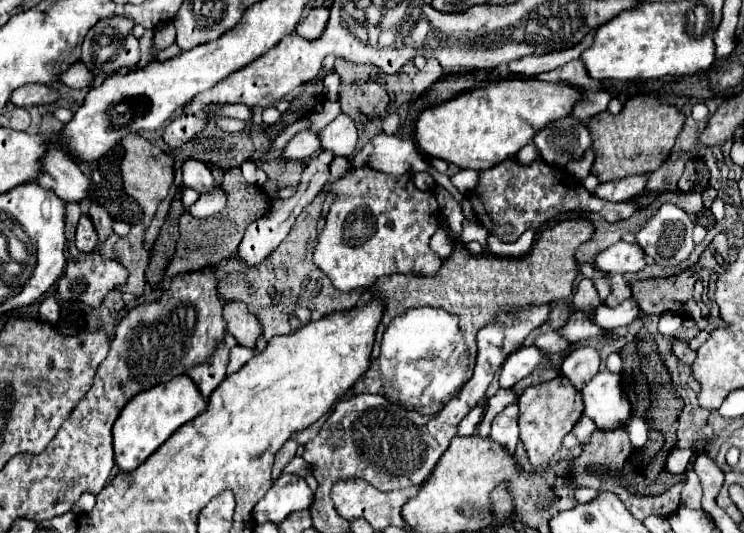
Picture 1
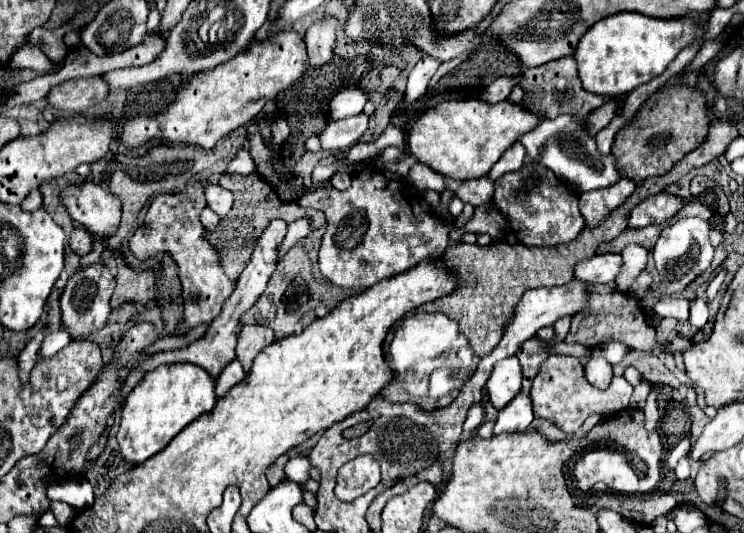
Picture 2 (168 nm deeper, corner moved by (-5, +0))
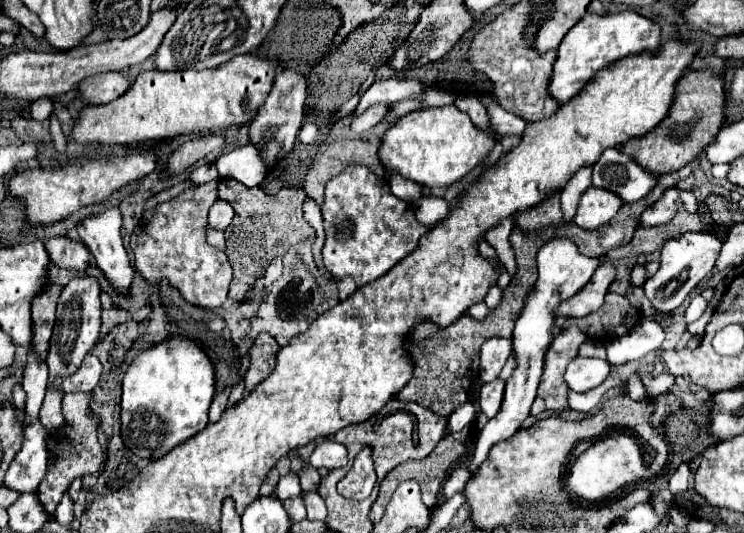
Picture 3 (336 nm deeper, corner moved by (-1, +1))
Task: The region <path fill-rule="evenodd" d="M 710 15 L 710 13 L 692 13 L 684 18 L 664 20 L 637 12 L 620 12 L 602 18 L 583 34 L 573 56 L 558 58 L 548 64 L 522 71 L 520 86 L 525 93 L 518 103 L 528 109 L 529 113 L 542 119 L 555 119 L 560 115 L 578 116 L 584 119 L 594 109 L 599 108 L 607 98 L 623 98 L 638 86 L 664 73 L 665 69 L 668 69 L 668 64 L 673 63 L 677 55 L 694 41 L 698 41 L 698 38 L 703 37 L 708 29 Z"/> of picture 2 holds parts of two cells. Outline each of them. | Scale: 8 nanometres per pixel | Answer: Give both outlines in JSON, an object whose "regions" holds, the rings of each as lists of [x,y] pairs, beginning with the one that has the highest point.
{"regions":[[[[620,12],[609,15],[608,18],[602,18],[583,34],[573,53],[582,87],[591,94],[606,98],[623,98],[638,86],[664,73],[665,69],[668,69],[668,64],[673,63],[677,55],[680,55],[694,41],[698,41],[698,38],[703,37],[708,29],[710,15],[710,13],[692,13],[684,18],[664,20],[637,12]]],[[[573,56],[558,58],[542,66],[524,69],[520,77],[520,86],[525,93],[518,103],[528,109],[529,113],[542,119],[555,119],[560,115],[578,116],[584,119],[607,99],[601,95],[591,94],[582,87]]]]}

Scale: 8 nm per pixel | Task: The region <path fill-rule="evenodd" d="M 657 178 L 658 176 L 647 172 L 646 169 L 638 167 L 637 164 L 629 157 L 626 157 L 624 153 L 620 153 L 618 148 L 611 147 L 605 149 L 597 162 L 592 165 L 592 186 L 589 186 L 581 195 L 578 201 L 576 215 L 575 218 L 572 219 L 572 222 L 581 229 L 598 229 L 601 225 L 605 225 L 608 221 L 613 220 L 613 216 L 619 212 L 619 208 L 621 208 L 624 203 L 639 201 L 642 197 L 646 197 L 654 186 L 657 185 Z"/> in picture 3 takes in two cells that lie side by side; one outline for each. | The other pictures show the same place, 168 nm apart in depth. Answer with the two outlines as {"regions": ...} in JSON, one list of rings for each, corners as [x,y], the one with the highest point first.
{"regions":[[[[608,148],[603,151],[597,162],[592,165],[592,186],[601,187],[601,189],[609,189],[621,196],[624,203],[639,201],[642,197],[652,191],[657,185],[657,178],[646,169],[641,169],[624,153],[620,153],[618,148]]],[[[589,186],[578,201],[574,225],[581,229],[593,230],[613,220],[613,216],[624,205],[621,196],[609,189]]]]}

